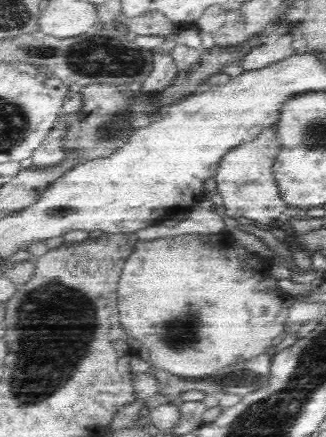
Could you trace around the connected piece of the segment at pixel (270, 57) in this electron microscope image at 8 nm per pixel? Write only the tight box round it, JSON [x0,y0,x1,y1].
[239,32,294,72]

